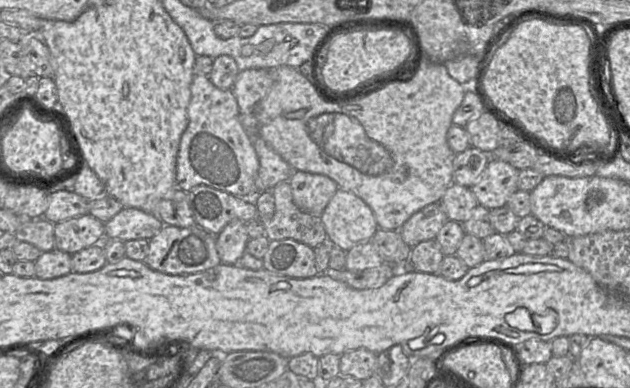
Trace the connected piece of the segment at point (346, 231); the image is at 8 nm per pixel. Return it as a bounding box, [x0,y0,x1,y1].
[321,188,379,252]

